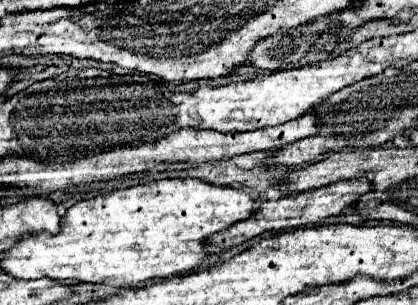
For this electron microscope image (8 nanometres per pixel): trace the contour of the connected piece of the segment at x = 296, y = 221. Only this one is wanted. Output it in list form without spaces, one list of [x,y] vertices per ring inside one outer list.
[[[356,178],[356,180],[344,180],[344,182],[334,182],[334,184],[328,184],[328,186],[322,186],[322,188],[316,188],[316,190],[308,190],[308,192],[298,192],[298,194],[290,194],[290,196],[282,196],[280,200],[276,202],[270,202],[266,200],[258,210],[256,214],[252,214],[248,220],[240,220],[232,226],[228,226],[226,230],[222,232],[216,232],[212,234],[210,238],[210,244],[216,246],[218,250],[228,250],[228,248],[234,248],[250,238],[256,238],[264,232],[270,232],[270,230],[280,230],[280,228],[300,228],[300,226],[310,226],[310,224],[318,224],[320,220],[324,218],[330,218],[330,216],[338,216],[342,214],[344,210],[348,210],[350,206],[354,206],[362,194],[366,192],[372,192],[372,184],[370,180],[366,178]]]

